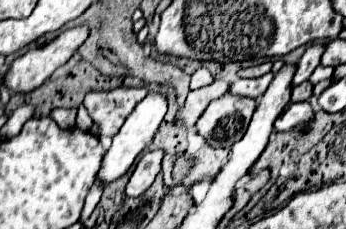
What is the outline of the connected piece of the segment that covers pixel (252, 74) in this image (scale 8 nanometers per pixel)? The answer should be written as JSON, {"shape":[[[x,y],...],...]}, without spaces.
{"shape":[[[266,62],[266,64],[260,64],[260,66],[252,66],[252,68],[246,68],[246,70],[238,70],[238,76],[240,78],[260,78],[266,72],[270,72],[270,68],[272,68],[272,62]]]}

